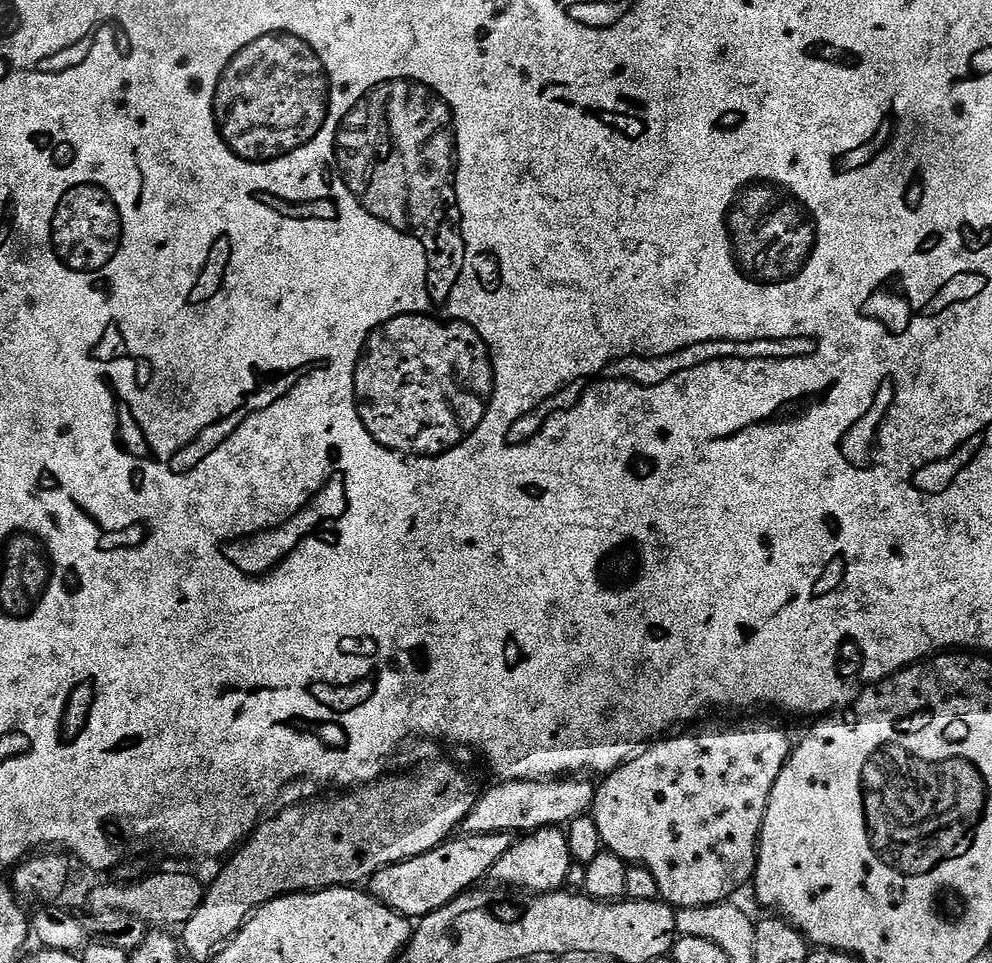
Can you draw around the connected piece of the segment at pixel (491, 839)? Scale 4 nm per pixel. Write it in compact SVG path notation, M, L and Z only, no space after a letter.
M510 832L457 835L426 854L380 868L370 881L371 895L394 909L399 916L429 916L431 912L442 910L442 906L454 902L469 889L475 889L480 884L479 880L491 873L498 858L502 858L502 854L506 854L513 843L514 836Z

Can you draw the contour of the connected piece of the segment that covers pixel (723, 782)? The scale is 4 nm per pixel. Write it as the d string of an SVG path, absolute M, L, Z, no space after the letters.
M744 724L741 728L708 728L705 732L684 732L681 736L672 735L676 734L668 734L655 742L649 743L643 750L637 751L626 763L607 773L601 779L604 781L599 781L596 789L596 800L592 804L590 815L598 826L601 845L607 851L609 848L613 852L611 855L617 861L647 868L657 883L661 901L671 905L676 910L690 906L723 904L729 898L735 897L732 895L747 880L749 883L756 875L756 853L760 831L764 825L766 806L770 802L770 790L774 790L774 782L778 782L778 774L782 774L784 765L788 763L794 744L793 741L788 741L787 734L776 724Z

